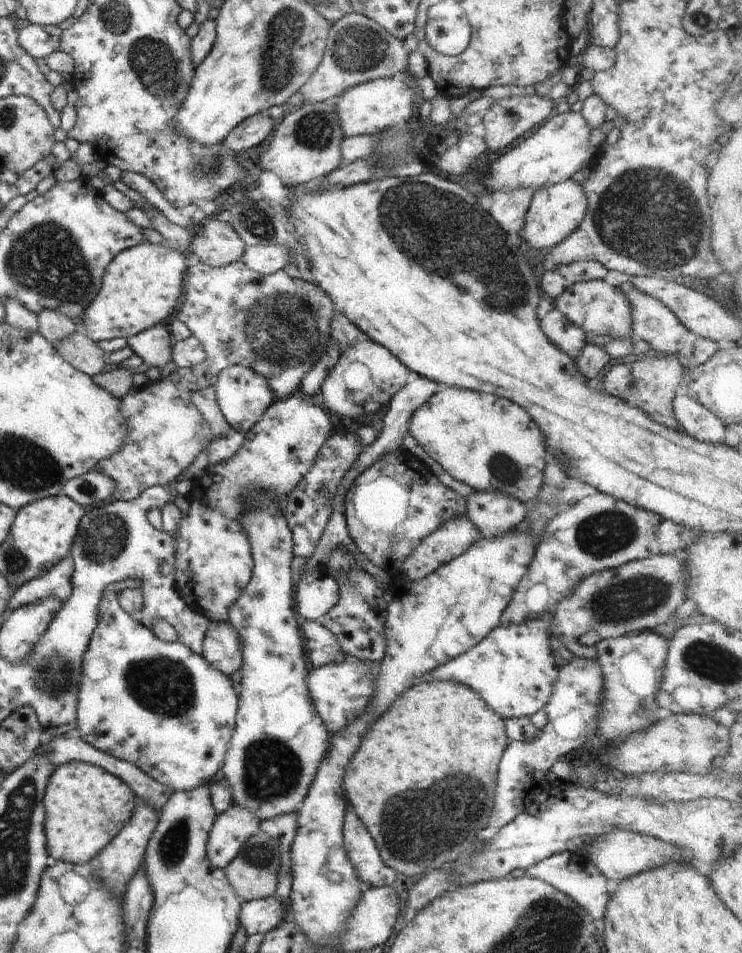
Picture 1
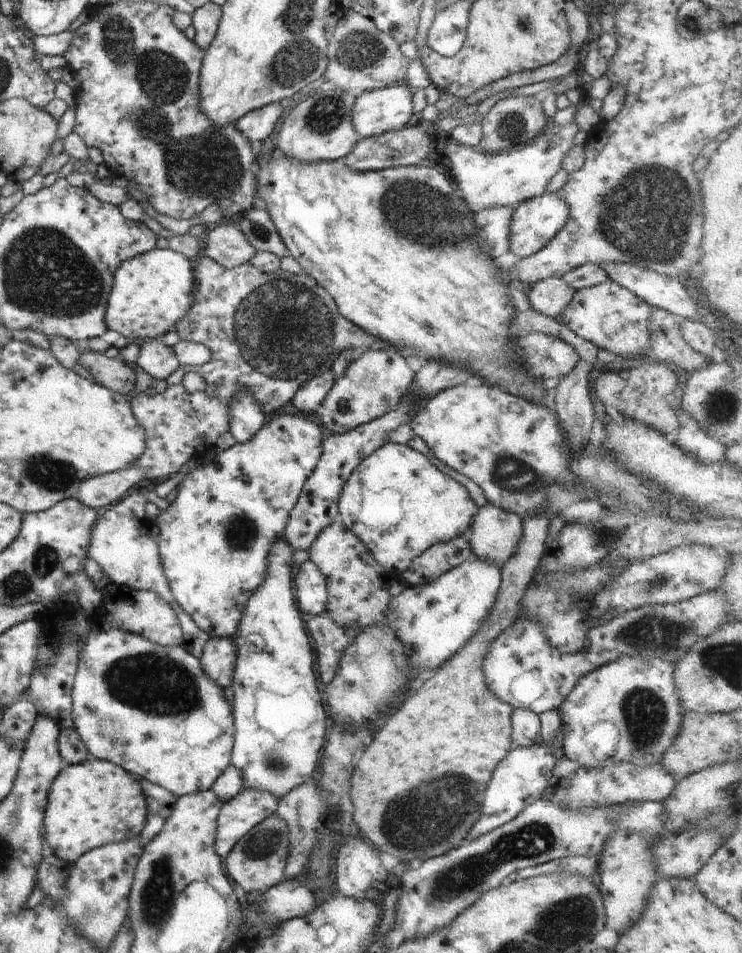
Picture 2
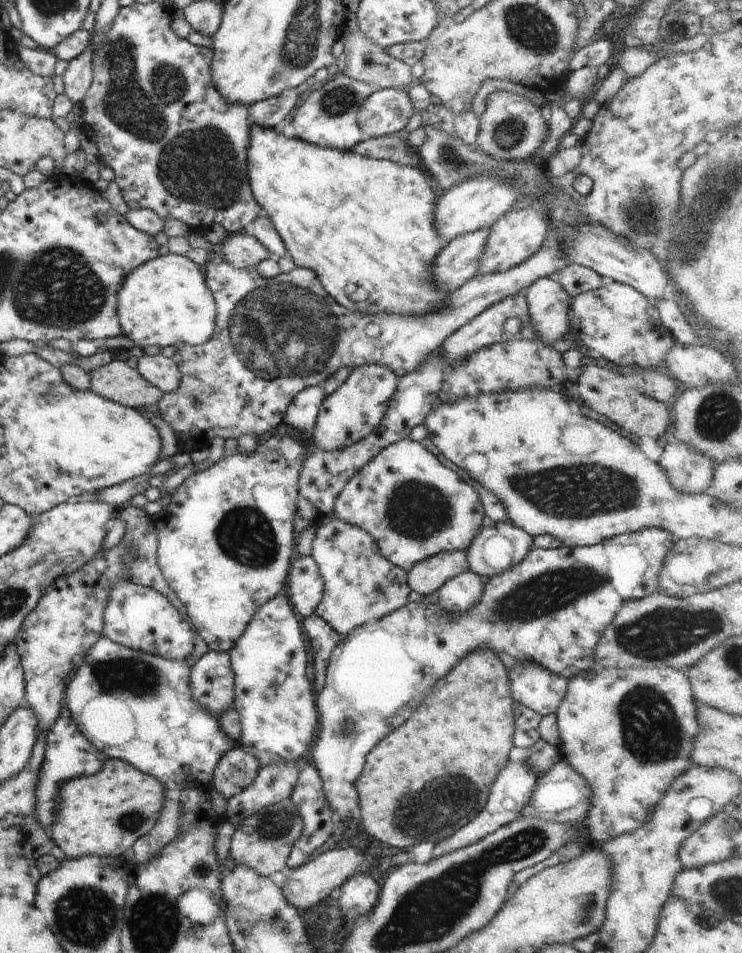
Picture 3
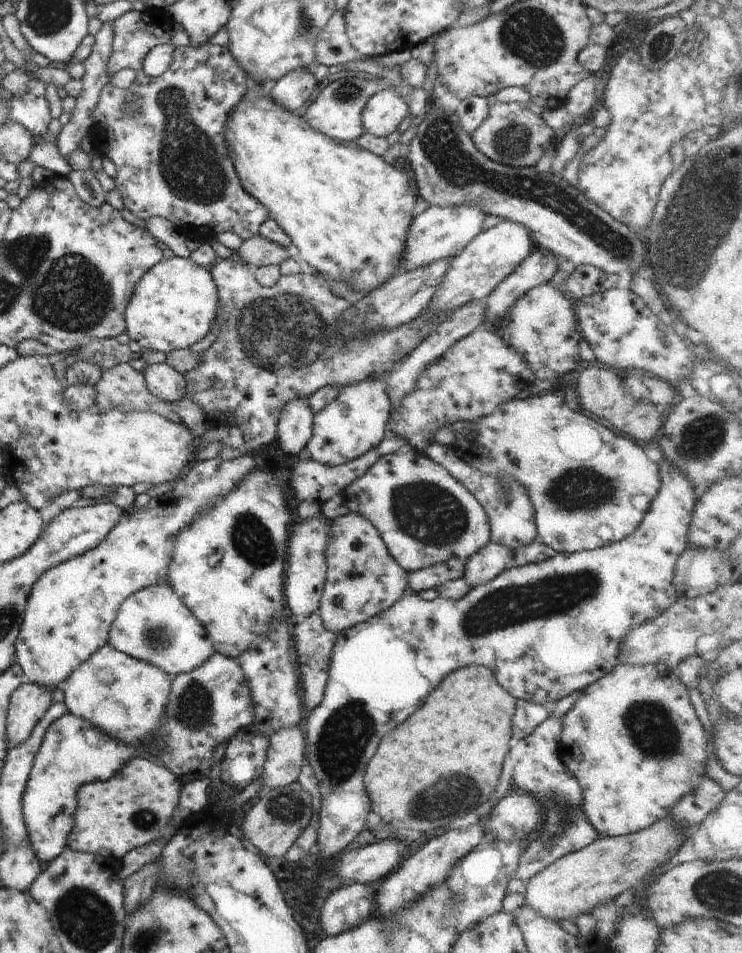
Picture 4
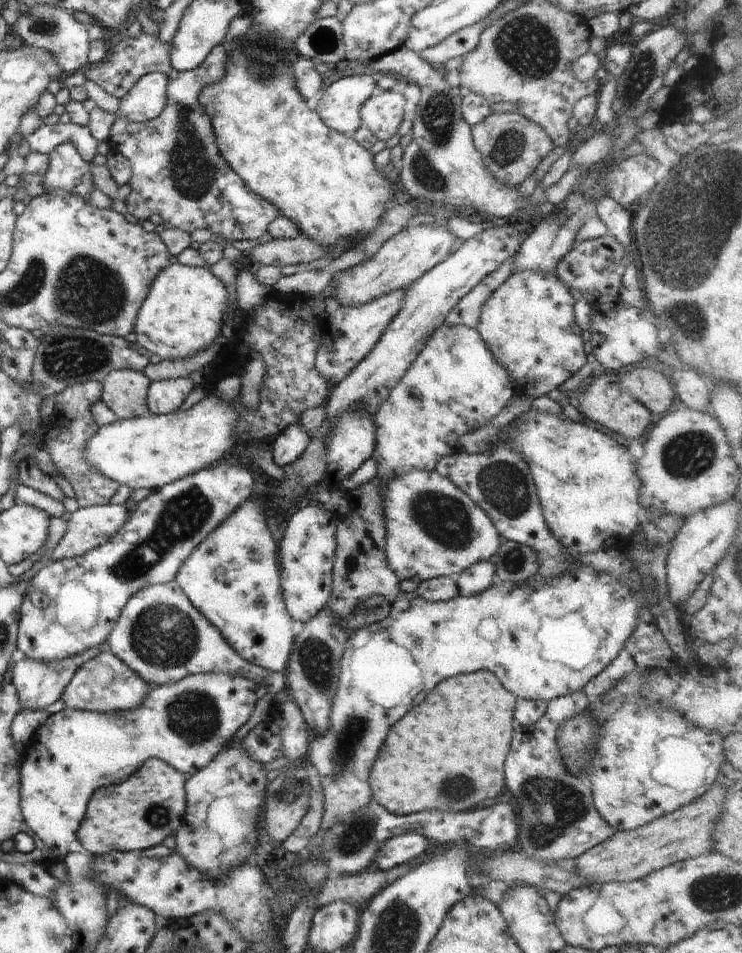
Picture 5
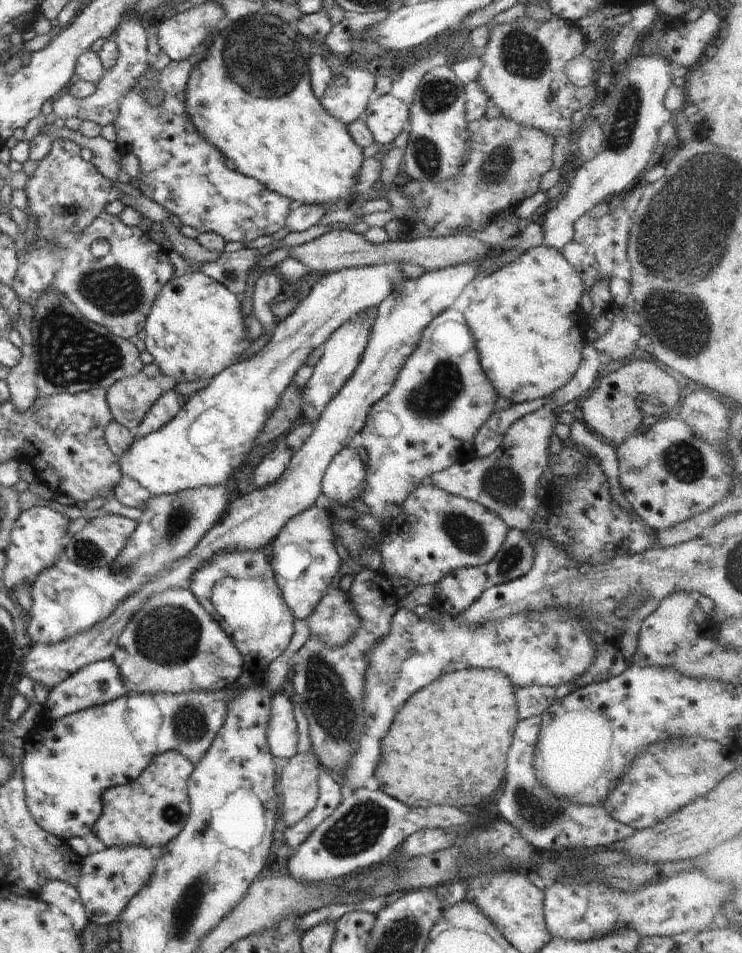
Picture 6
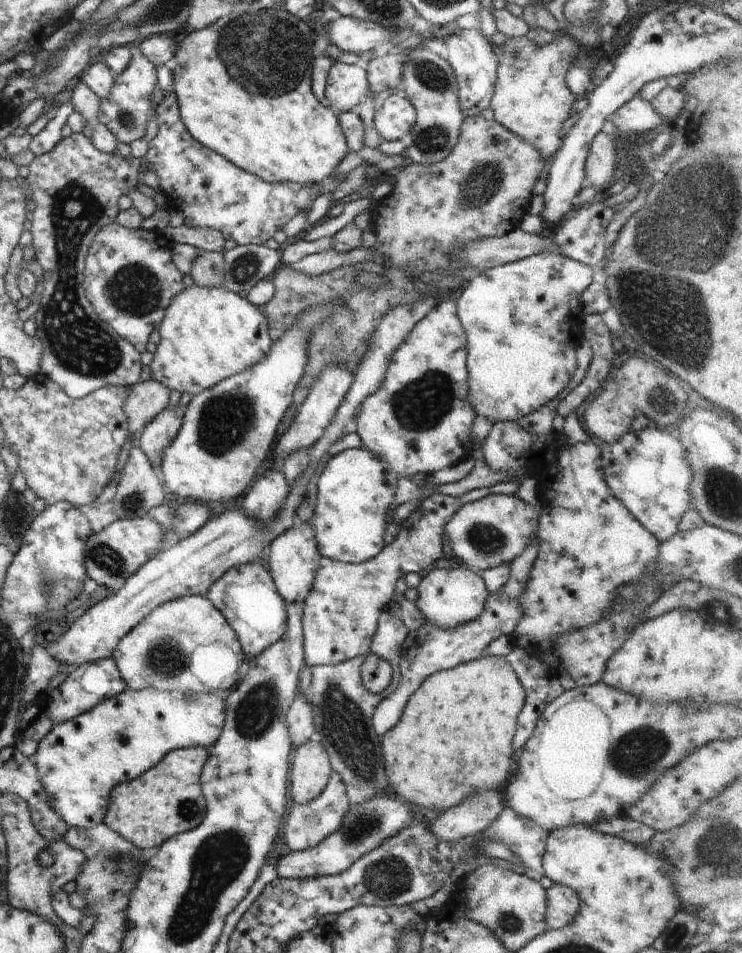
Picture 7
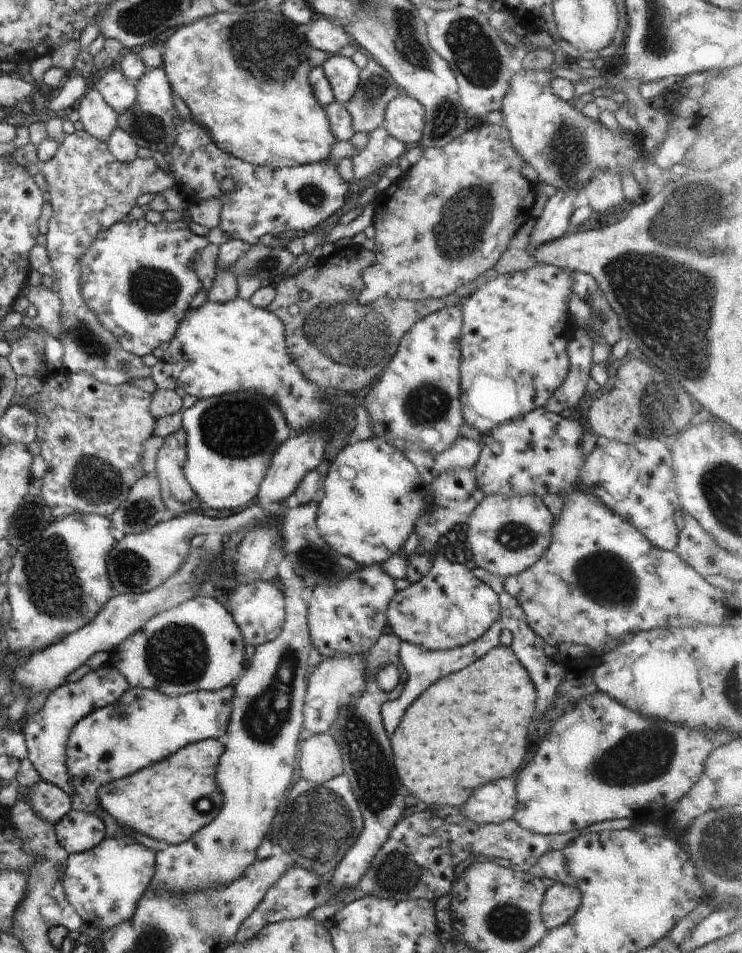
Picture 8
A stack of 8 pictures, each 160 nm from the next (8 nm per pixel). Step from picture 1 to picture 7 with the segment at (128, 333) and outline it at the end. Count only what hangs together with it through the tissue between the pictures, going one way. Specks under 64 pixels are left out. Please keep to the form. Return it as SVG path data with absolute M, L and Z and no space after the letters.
M196 284L172 299L157 330L161 341L153 354L153 361L149 364L152 380L166 385L170 390L194 395L260 363L273 343L268 332L267 318L256 305L240 297L235 290L201 287Z

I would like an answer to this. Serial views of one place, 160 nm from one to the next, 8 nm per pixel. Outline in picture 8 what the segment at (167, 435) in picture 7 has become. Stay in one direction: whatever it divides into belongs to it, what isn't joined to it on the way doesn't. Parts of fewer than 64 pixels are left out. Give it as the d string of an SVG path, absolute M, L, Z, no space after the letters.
M179 429L164 439L166 442L158 452L154 475L166 508L173 518L186 512L196 512L200 508L200 499L183 473L187 459L186 433Z

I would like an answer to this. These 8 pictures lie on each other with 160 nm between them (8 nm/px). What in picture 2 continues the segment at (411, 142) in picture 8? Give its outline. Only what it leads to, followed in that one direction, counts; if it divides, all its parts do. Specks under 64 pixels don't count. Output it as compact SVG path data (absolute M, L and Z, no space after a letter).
M402 83L358 95L351 119L360 138L400 130L411 124L413 93L414 90Z

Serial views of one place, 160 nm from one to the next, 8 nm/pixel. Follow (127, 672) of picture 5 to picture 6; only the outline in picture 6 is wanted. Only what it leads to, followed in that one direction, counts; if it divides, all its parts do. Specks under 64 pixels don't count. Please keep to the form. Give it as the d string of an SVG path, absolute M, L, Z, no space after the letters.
M96 661L71 674L66 680L50 690L46 702L42 705L43 719L46 723L57 721L75 712L86 710L88 707L100 706L129 694L125 683L122 682L118 667L111 661Z

